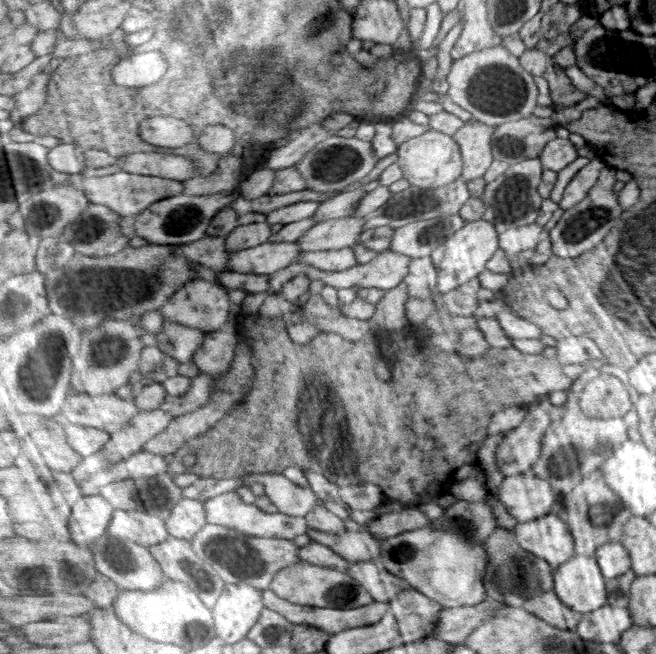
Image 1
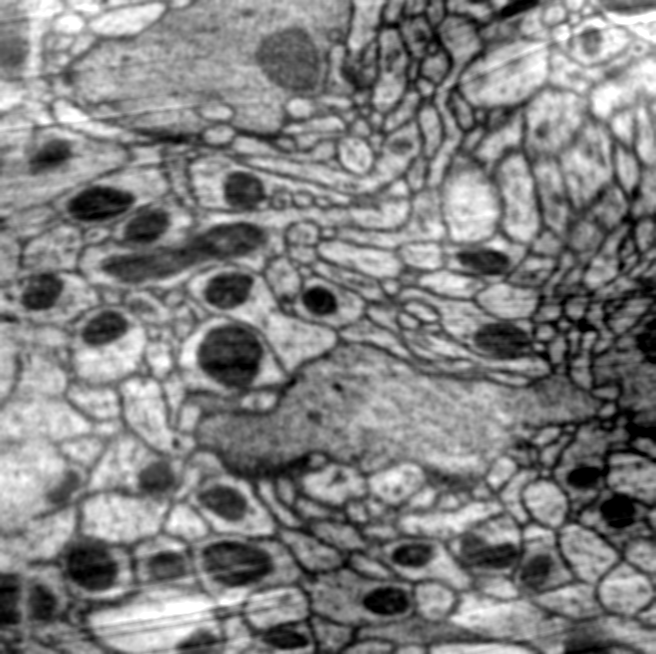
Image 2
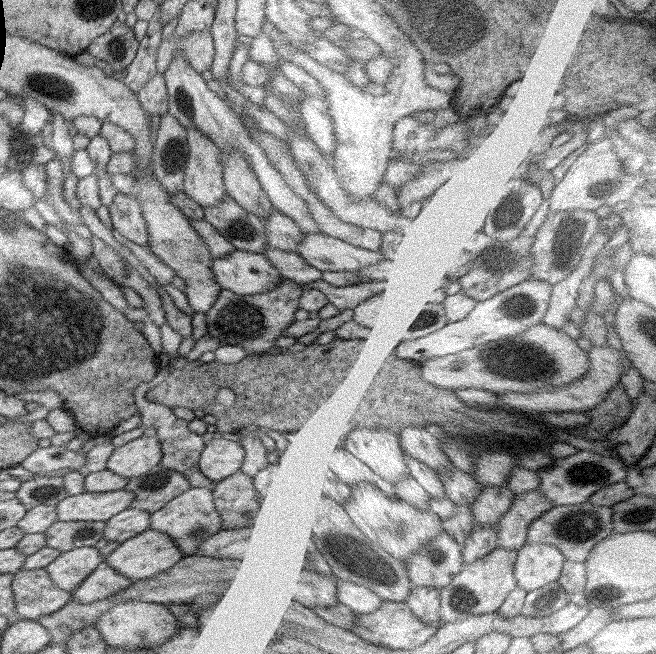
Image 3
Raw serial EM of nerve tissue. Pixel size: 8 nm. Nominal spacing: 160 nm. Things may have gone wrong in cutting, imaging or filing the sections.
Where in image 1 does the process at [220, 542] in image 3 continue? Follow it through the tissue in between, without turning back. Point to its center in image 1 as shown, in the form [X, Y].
[546, 606]

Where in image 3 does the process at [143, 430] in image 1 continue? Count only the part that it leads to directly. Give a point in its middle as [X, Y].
[512, 364]

